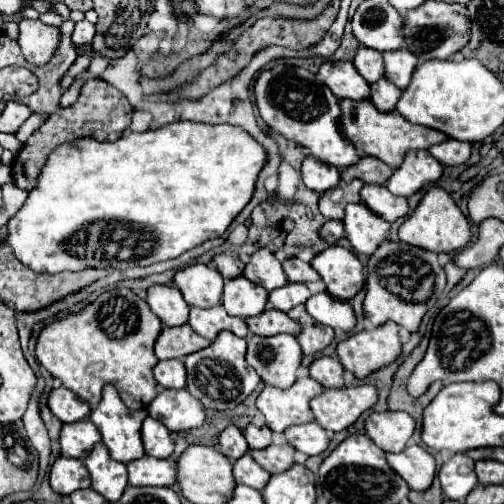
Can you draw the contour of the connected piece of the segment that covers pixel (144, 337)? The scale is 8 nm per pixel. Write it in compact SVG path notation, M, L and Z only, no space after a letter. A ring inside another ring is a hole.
M112 289L104 291L96 301L84 305L80 313L68 313L62 319L46 325L36 341L36 359L40 365L48 369L52 377L58 377L64 387L74 391L80 399L90 403L92 407L100 401L102 385L114 383L120 399L128 409L144 409L158 393L158 383L152 379L150 369L158 363L154 355L154 341L162 329L162 321L150 313L150 307L144 299L140 299L134 291L128 289ZM114 295L122 299L124 311L120 311L120 325L122 337L108 337L106 331L100 329L98 311L100 307L114 299Z

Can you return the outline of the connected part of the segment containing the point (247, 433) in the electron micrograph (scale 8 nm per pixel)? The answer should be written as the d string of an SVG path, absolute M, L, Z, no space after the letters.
M248 423L248 427L244 429L244 437L252 449L264 449L272 443L272 431L266 425L256 427L254 423Z

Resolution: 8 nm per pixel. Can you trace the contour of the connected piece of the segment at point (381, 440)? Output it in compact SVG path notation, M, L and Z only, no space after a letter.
M372 411L364 423L366 435L384 451L402 451L414 431L414 419L404 411Z

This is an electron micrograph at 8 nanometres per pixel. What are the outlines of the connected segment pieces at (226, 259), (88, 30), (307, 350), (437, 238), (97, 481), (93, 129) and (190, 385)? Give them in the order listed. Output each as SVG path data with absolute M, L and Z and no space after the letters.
M220 253L220 255L216 255L212 261L214 261L216 269L220 271L220 275L222 275L224 279L230 279L230 277L238 277L238 275L242 275L244 263L242 263L236 255Z
M80 21L76 23L74 27L74 33L72 33L72 41L78 43L78 45L86 45L86 43L92 43L92 37L94 37L94 25L90 21Z
M304 305L294 307L288 315L302 325L302 331L300 331L298 335L294 335L294 337L296 337L296 341L300 343L304 355L312 355L312 353L324 349L324 347L334 339L334 329L330 329L328 325L322 325L322 323L314 321L314 319L306 313Z
M434 185L424 193L424 197L420 199L414 213L404 219L404 223L398 229L398 237L404 243L418 245L418 247L430 249L434 253L438 253L438 251L448 253L448 251L462 249L470 241L470 225L468 225L468 219L464 217L464 213L454 203L454 199L442 187Z
M96 443L88 457L84 457L84 465L90 473L92 489L98 491L110 503L118 501L128 483L126 465L114 461L110 455L106 457L106 447L102 443Z
M88 79L80 89L78 101L74 105L62 107L62 109L58 109L58 113L50 115L44 121L44 125L40 129L36 129L30 135L30 139L24 143L24 147L20 151L20 157L14 157L14 161L12 161L14 185L18 189L30 191L34 187L36 175L40 173L42 165L46 163L46 157L60 143L72 141L80 135L90 135L94 139L106 141L114 135L122 135L130 127L130 119L132 119L132 105L128 103L128 99L116 87L112 87L110 83L106 83L102 79Z
M230 331L218 333L214 343L206 349L190 353L184 357L186 365L186 391L198 399L206 409L234 409L242 403L260 383L258 373L246 365L246 339L238 337Z

